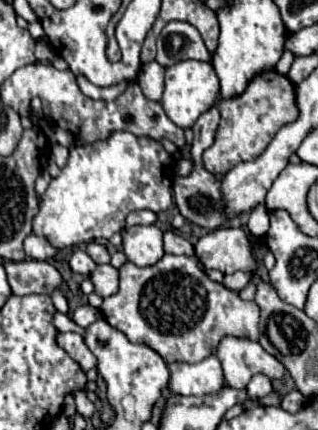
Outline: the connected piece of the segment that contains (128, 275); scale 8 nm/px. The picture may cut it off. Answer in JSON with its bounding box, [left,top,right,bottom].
[99,254,259,364]

